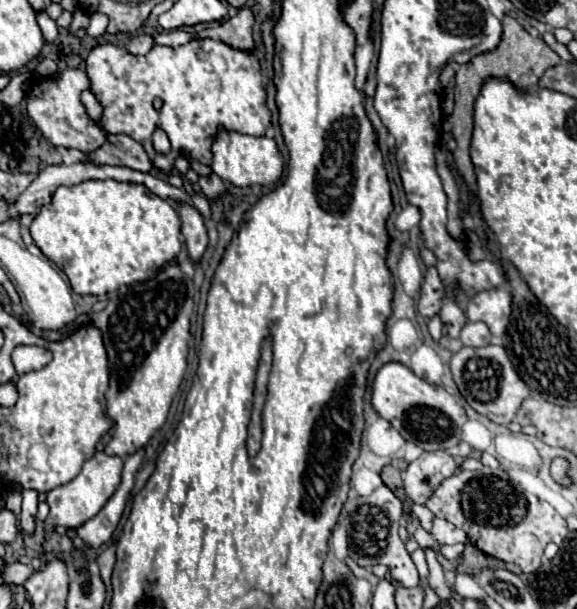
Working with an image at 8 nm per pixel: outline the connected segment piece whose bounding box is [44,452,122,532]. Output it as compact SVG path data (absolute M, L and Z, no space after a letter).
M96 452L92 458L88 458L84 462L80 474L74 480L70 480L68 484L62 484L62 486L48 492L50 514L48 514L46 522L44 522L44 528L48 532L52 532L54 526L64 526L64 528L70 528L70 530L82 526L86 520L90 520L92 516L96 516L102 510L106 500L118 488L120 476L122 476L122 460L112 458L112 456L104 454L104 452Z

